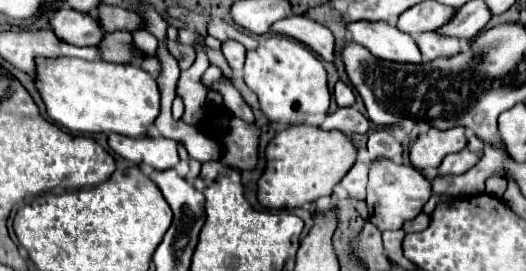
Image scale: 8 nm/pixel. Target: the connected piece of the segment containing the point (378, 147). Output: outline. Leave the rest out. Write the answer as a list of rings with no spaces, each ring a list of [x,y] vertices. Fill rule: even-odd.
[[[377,129],[369,133],[367,149],[371,159],[375,157],[389,157],[389,159],[399,159],[401,157],[401,143],[387,131],[387,129]]]

